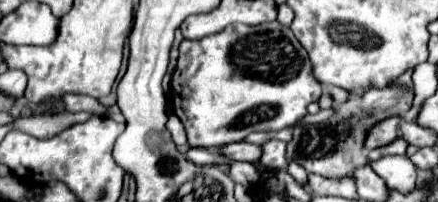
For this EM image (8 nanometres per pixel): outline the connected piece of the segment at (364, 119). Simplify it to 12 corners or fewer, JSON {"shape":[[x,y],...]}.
{"shape":[[412,69],[390,87],[294,127],[288,161],[354,179],[368,129],[412,107]]}

